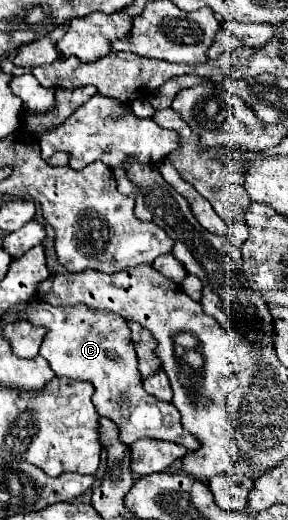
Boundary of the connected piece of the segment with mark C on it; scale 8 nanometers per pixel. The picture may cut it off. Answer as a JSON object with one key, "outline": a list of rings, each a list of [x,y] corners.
{"outline":[[[37,298],[27,302],[25,314],[27,322],[47,330],[39,354],[49,362],[55,374],[71,380],[89,380],[95,386],[93,404],[101,416],[107,416],[117,424],[119,442],[131,446],[141,438],[153,438],[181,444],[187,450],[199,448],[199,440],[181,426],[179,410],[171,402],[151,398],[151,394],[143,390],[137,354],[123,318],[111,312],[91,310],[83,304],[53,306]]]}

